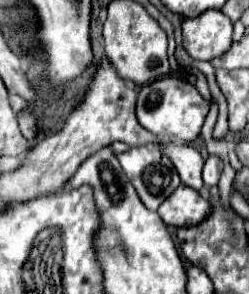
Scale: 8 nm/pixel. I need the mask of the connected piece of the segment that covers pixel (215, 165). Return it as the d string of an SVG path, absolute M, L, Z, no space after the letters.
M209 156L203 166L203 182L207 188L211 188L219 182L221 170L223 170L223 160L219 156Z

